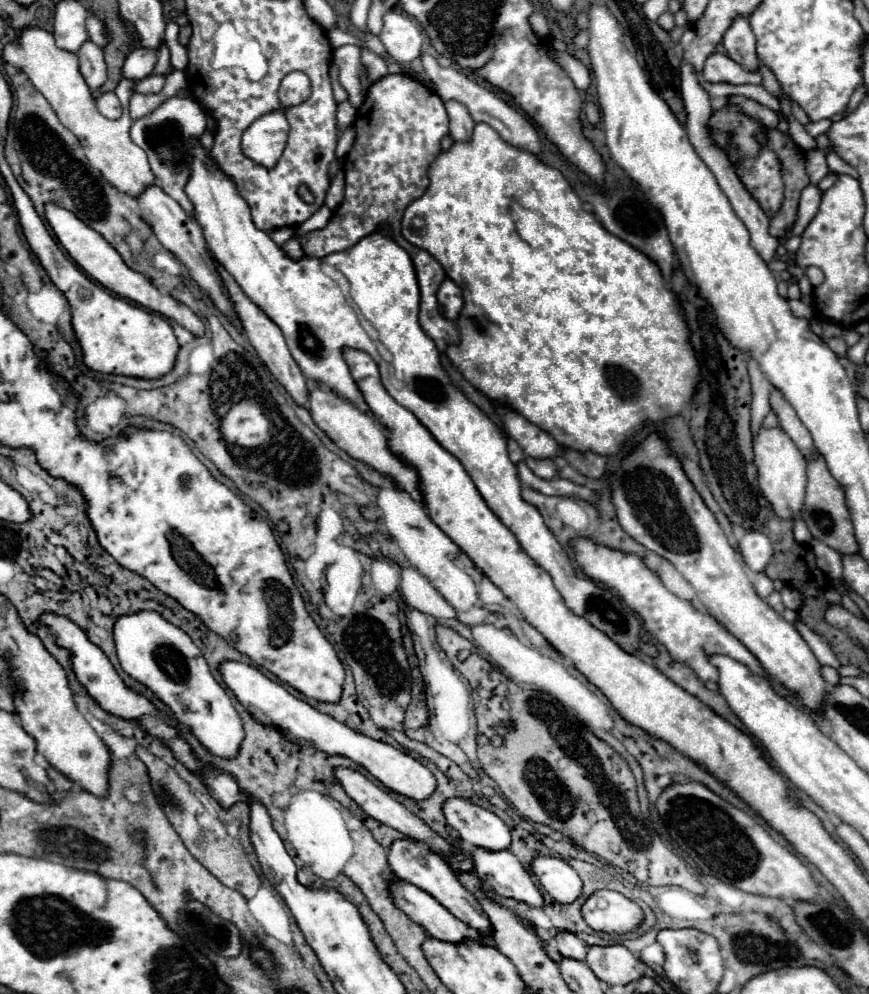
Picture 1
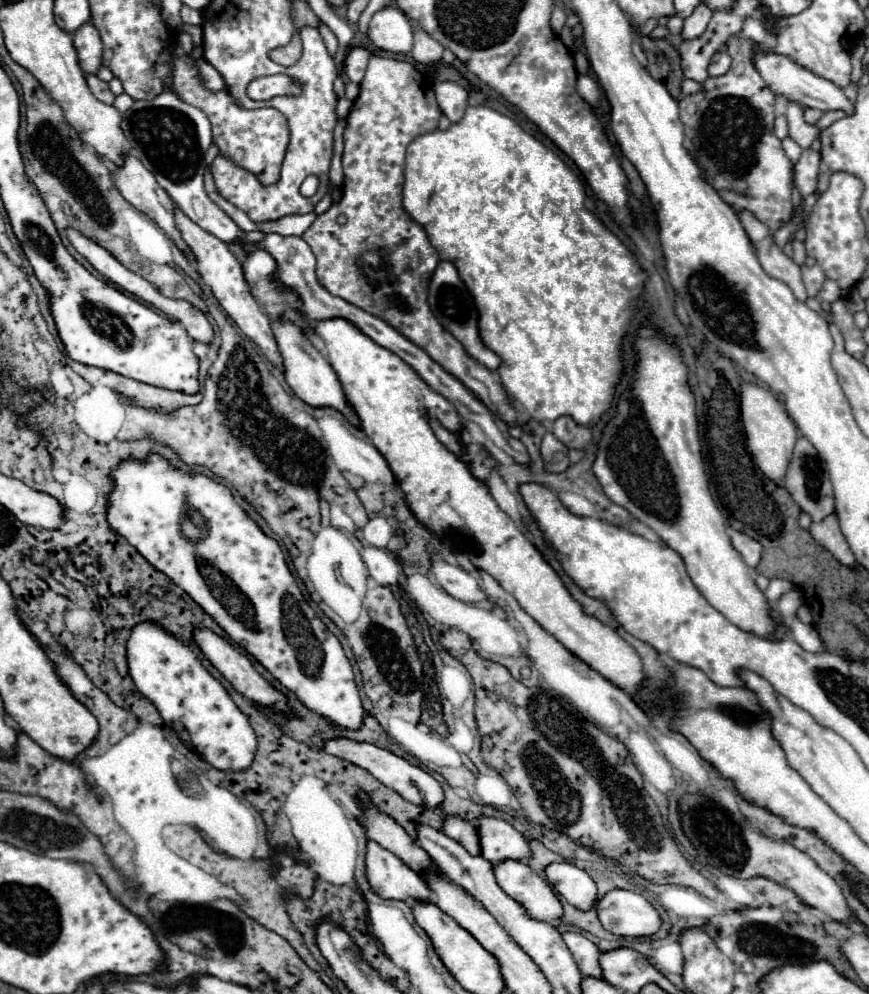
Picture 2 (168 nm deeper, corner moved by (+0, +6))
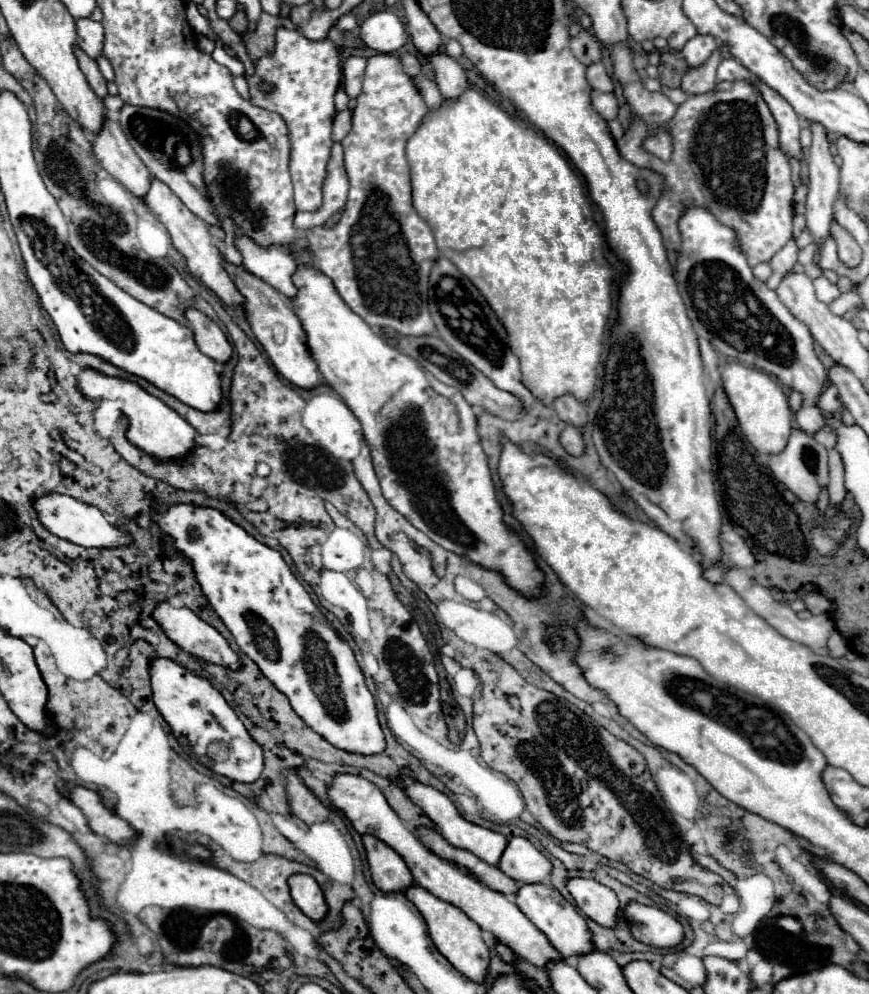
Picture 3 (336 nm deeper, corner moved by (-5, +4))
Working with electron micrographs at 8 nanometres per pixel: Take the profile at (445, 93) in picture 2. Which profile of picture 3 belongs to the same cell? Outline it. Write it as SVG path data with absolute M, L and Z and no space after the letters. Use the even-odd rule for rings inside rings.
M435 52L427 60L433 68L435 82L441 90L443 98L461 96L461 92L469 86L469 82L467 82L467 76L465 76L465 68L459 64L459 60L451 58L443 52Z

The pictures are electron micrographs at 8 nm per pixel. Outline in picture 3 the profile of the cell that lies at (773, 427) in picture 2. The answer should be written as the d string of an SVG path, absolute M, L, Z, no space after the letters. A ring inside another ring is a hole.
M727 362L721 370L721 386L735 410L735 416L739 420L739 426L751 446L763 454L781 452L789 440L789 432L793 428L791 422L791 408L787 402L787 396L783 394L781 386L765 372L759 372L757 368L743 366L739 362Z

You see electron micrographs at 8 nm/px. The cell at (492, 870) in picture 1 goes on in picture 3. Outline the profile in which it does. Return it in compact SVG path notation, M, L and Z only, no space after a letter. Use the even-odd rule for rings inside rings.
M525 884L515 894L515 904L519 910L549 938L549 942L565 956L565 958L579 958L591 954L595 950L593 934L587 926L587 920L579 914L579 910L569 904L553 886L545 884Z

